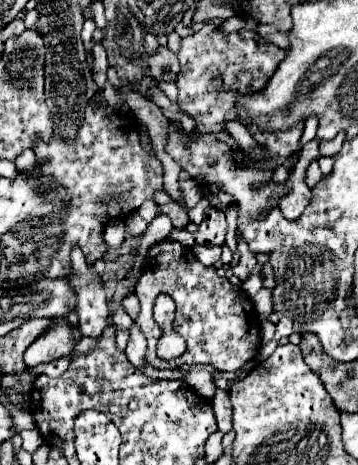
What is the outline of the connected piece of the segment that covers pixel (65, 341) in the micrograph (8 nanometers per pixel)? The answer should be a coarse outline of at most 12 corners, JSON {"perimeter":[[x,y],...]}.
{"perimeter":[[54,320],[24,352],[28,366],[58,360],[72,352],[66,320]]}

